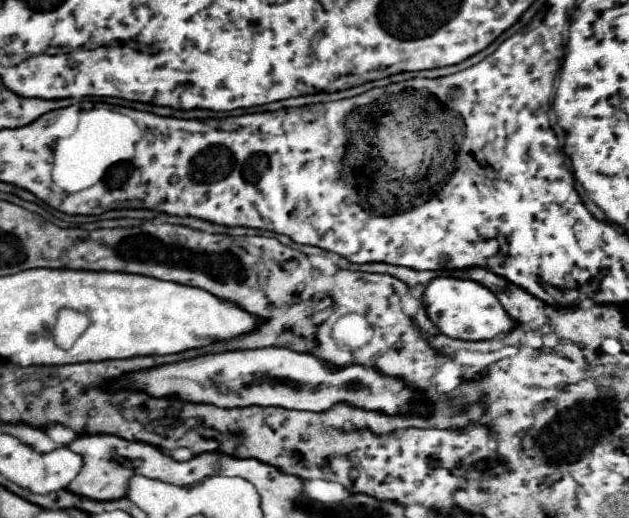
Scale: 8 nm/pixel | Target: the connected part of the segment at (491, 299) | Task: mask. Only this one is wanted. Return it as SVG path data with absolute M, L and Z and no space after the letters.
M435 277L423 291L423 305L433 325L443 335L449 335L453 339L468 341L491 339L500 333L511 331L516 325L501 307L499 299L487 287L471 279Z

